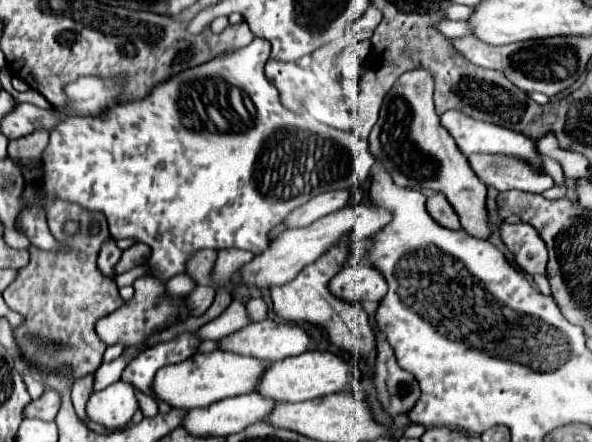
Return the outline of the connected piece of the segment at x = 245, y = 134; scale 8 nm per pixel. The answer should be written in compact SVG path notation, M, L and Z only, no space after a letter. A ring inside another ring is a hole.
M254 38L248 46L244 46L240 50L232 50L232 54L220 54L220 58L214 58L212 62L206 62L204 66L194 66L192 70L182 70L182 74L164 82L164 86L156 86L156 92L148 94L148 98L142 98L140 102L124 102L120 106L112 106L112 108L108 108L108 112L104 112L96 118L70 118L70 120L62 122L56 130L50 132L48 146L42 152L44 176L42 176L40 184L38 186L26 184L26 188L22 192L26 206L22 208L22 212L16 218L16 228L24 236L28 236L32 246L42 248L42 250L52 250L52 248L56 250L56 240L48 230L46 210L44 210L42 200L44 200L44 196L56 196L60 200L74 202L86 210L106 214L112 238L116 238L116 240L136 238L138 242L148 244L152 248L152 258L148 260L148 264L152 266L154 276L160 278L162 282L168 282L172 276L186 272L186 260L194 254L194 250L200 250L200 248L214 248L214 250L240 248L240 250L250 250L252 254L260 254L268 246L266 234L276 224L280 224L290 210L308 202L310 198L314 198L320 192L362 186L368 180L370 168L372 168L372 154L368 152L368 142L362 140L354 132L334 130L334 128L314 120L306 112L302 116L288 112L280 104L276 88L270 84L270 80L264 74L264 64L266 64L268 56L270 56L270 44L262 38Z

